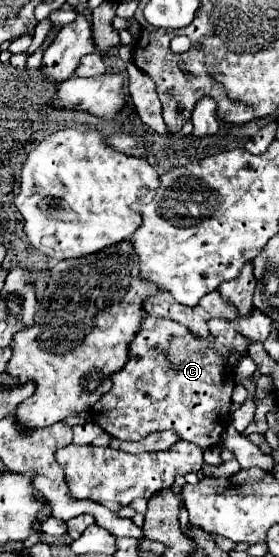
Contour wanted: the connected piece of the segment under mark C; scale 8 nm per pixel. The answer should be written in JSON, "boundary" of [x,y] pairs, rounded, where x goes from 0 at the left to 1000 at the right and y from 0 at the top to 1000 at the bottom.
{"boundary":[[[523,569],[495,605],[466,616],[466,645],[452,659],[401,673],[401,698],[351,716],[323,734],[323,749],[401,785],[452,792],[502,792],[530,777],[616,770],[645,788],[688,792],[724,806],[781,799],[810,759],[824,759],[832,698],[839,698],[839,662],[853,648],[882,637],[882,605],[853,601],[803,573],[746,576],[753,601],[738,609],[695,605],[659,583],[631,576],[595,576],[573,569]]]}

